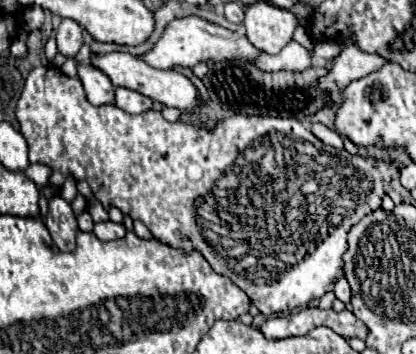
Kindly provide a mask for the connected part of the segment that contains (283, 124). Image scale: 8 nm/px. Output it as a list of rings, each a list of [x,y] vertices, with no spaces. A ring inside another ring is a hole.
[[[36,67],[30,71],[22,97],[16,107],[16,117],[20,123],[20,133],[28,141],[30,149],[30,161],[32,163],[46,163],[52,167],[52,177],[50,185],[60,187],[64,183],[66,171],[72,173],[76,179],[86,179],[88,185],[92,187],[92,193],[100,199],[104,207],[116,205],[122,213],[130,215],[132,219],[144,221],[144,225],[152,231],[152,235],[172,247],[180,247],[184,251],[198,249],[206,261],[212,265],[212,269],[220,275],[230,277],[242,291],[248,293],[252,305],[256,305],[264,315],[276,315],[276,313],[286,313],[296,307],[306,307],[310,301],[320,299],[324,293],[334,289],[334,283],[342,277],[342,253],[346,251],[346,235],[352,225],[356,225],[364,215],[380,207],[380,197],[388,191],[388,183],[392,177],[398,177],[398,167],[396,163],[384,163],[384,161],[372,161],[364,159],[360,155],[348,155],[344,149],[334,149],[328,145],[322,145],[320,139],[312,135],[310,129],[306,129],[302,123],[296,119],[280,119],[280,117],[262,117],[262,115],[248,116],[235,115],[230,119],[224,119],[214,127],[214,131],[208,131],[206,127],[196,127],[192,123],[168,123],[162,113],[158,111],[146,111],[140,115],[130,115],[114,105],[100,105],[94,107],[82,89],[80,79],[70,79],[66,77],[58,67]]]

